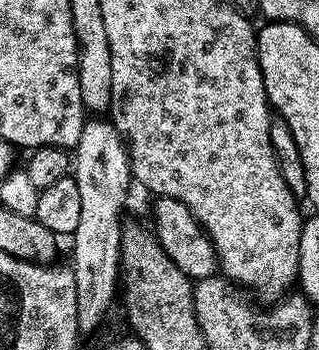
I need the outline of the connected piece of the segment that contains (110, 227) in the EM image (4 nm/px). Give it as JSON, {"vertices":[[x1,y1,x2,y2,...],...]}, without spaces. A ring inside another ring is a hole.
{"vertices":[[95,117,95,127,91,127,84,122,81,141,73,148,73,178,77,181,77,190,81,192,81,217,77,224,73,236,75,244,71,247,72,259,70,266,75,272,75,288,77,289,77,321,80,332,95,331,99,327,99,322,106,315,111,307,111,301,117,297,117,282,120,280,120,245,122,243,123,206,127,203,127,190,133,187,133,176,131,164,125,140,118,131,115,130,114,122,108,121,105,126,99,127,99,117],[91,135,99,135,107,147,87,147,87,139]]}

